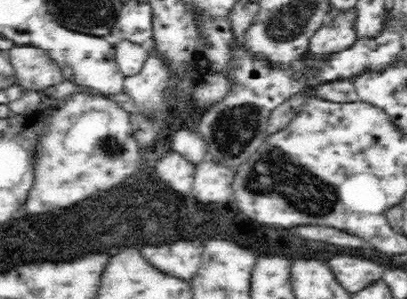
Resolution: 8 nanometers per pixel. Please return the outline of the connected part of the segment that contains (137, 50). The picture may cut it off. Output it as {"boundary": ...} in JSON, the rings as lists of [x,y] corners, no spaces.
{"boundary":[[[116,35],[105,36],[105,39],[115,48],[115,59],[119,69],[126,77],[133,76],[141,71],[142,65],[147,59],[147,45],[135,43],[127,39],[120,39]]]}

